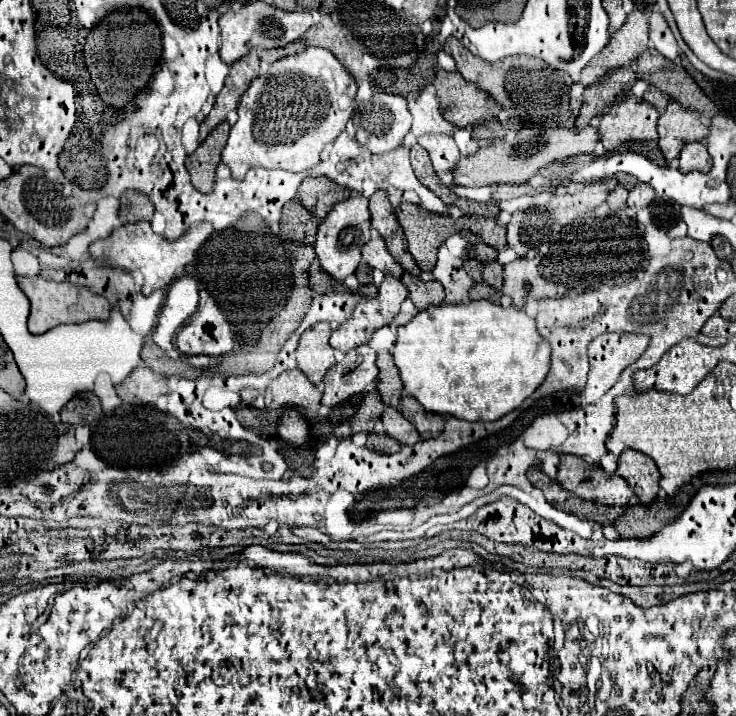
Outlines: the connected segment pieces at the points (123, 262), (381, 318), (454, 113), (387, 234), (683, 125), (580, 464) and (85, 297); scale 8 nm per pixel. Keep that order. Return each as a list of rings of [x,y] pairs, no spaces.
[[[136,222],[136,224],[124,224],[120,228],[116,228],[108,238],[104,240],[96,240],[90,246],[90,254],[94,258],[102,258],[104,254],[108,256],[108,266],[118,266],[118,268],[126,268],[126,270],[140,270],[144,276],[144,284],[142,284],[142,294],[152,294],[158,288],[168,288],[176,278],[178,272],[186,268],[186,264],[190,264],[198,252],[198,248],[206,242],[206,238],[214,232],[210,222],[202,222],[196,228],[190,228],[186,234],[182,234],[178,240],[170,242],[164,236],[152,232],[150,222]]]
[[[386,276],[382,286],[378,288],[378,296],[358,304],[352,316],[332,332],[330,346],[334,350],[348,352],[360,344],[366,344],[378,328],[394,320],[406,296],[406,286],[392,276]]]
[[[438,70],[434,86],[438,90],[440,110],[444,118],[456,126],[474,126],[480,120],[486,120],[484,112],[490,112],[490,118],[496,118],[500,112],[500,106],[490,94],[464,80],[458,72]]]
[[[378,190],[370,196],[370,214],[372,214],[372,228],[384,238],[388,252],[396,258],[396,262],[404,266],[404,270],[408,270],[412,276],[418,276],[420,268],[406,248],[402,226],[398,224],[394,208],[384,190]]]
[[[670,100],[658,120],[658,146],[668,162],[676,160],[682,146],[688,142],[702,142],[710,128],[698,118],[698,114],[682,110],[676,100]]]
[[[560,454],[556,480],[564,490],[584,500],[608,506],[628,506],[628,498],[634,494],[624,478],[608,474],[600,464],[588,462],[574,454]]]
[[[18,276],[18,286],[20,290],[28,296],[30,300],[30,318],[28,318],[28,328],[32,334],[42,334],[58,324],[82,324],[88,320],[106,320],[110,310],[108,310],[108,300],[94,294],[90,288],[78,288],[68,282],[54,282],[54,280],[44,280],[40,276]]]

